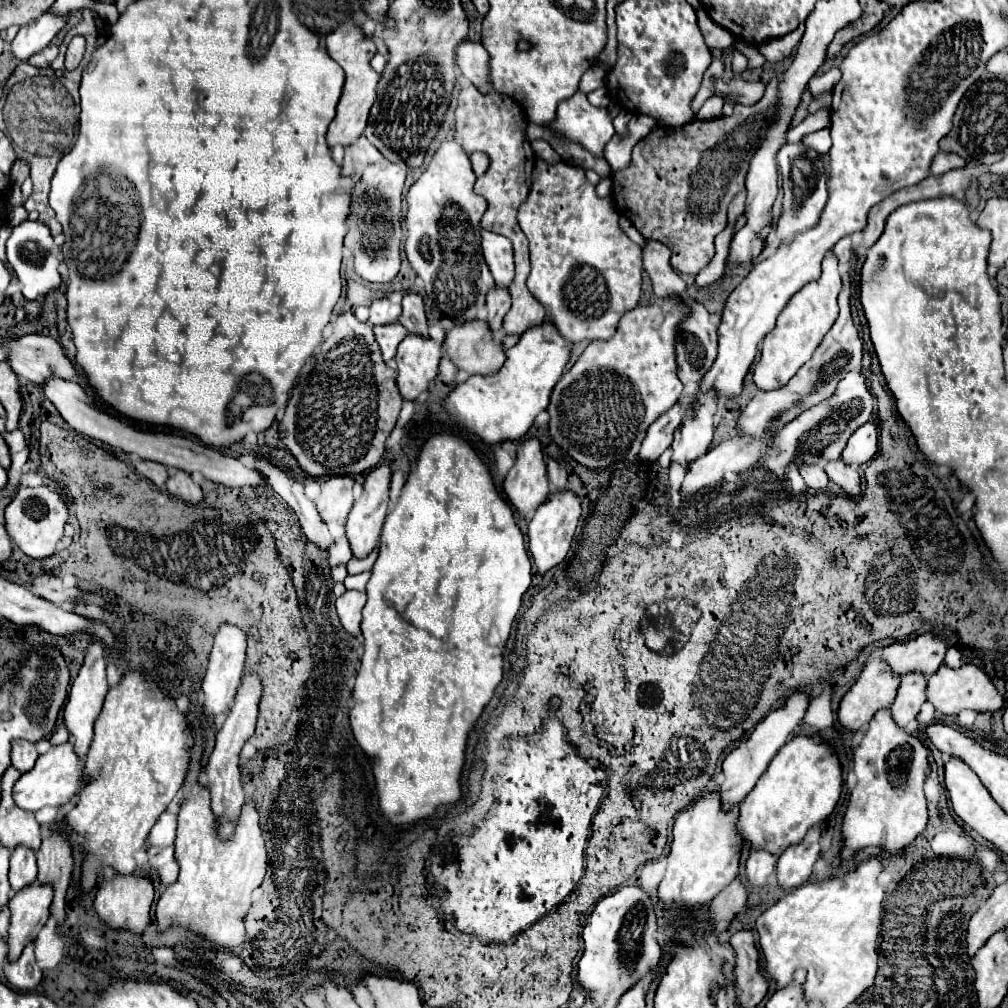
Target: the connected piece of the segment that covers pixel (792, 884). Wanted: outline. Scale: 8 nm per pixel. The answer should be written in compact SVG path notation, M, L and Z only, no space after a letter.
M815 825L807 831L801 843L787 847L779 855L775 869L779 887L795 889L809 879L811 867L819 857L819 837L821 837L821 827Z

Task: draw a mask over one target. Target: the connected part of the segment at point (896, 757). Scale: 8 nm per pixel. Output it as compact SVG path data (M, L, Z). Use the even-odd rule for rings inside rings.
M889 709L875 713L869 731L863 735L863 741L855 749L853 771L857 775L857 785L851 793L851 801L843 819L843 859L853 857L855 851L869 845L899 853L925 829L927 803L923 795L923 781L927 755L927 747L917 737L901 729L891 719Z

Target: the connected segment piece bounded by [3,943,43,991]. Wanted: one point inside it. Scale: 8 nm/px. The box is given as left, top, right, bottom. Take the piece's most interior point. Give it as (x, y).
(24, 974)

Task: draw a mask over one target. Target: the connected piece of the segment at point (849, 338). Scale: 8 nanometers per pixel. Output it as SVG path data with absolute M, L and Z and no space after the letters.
M845 273L843 289L839 293L839 317L837 317L835 325L823 337L821 345L815 349L813 359L807 361L787 385L783 385L775 391L757 393L751 399L751 403L743 409L743 413L739 415L739 421L737 421L739 429L747 431L751 437L763 435L763 431L775 431L775 429L779 431L789 421L793 421L797 415L801 415L805 409L829 399L829 395L835 391L837 383L845 377L845 373L861 367L863 339L859 337L859 331L851 319L851 289L849 287L851 287L851 277L849 277L849 273Z

